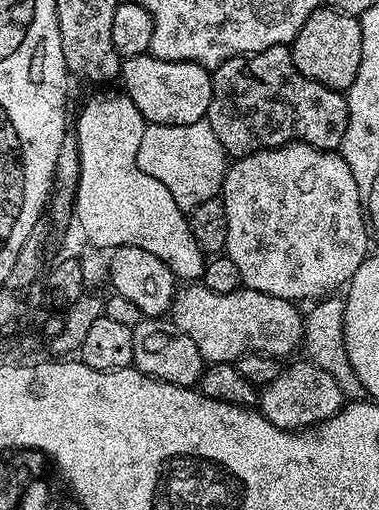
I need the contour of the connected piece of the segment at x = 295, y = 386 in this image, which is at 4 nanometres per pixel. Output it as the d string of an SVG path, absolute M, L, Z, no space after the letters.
M299 359L295 365L286 365L272 383L261 386L257 408L276 427L301 431L332 419L342 409L344 398L336 379L310 361Z

